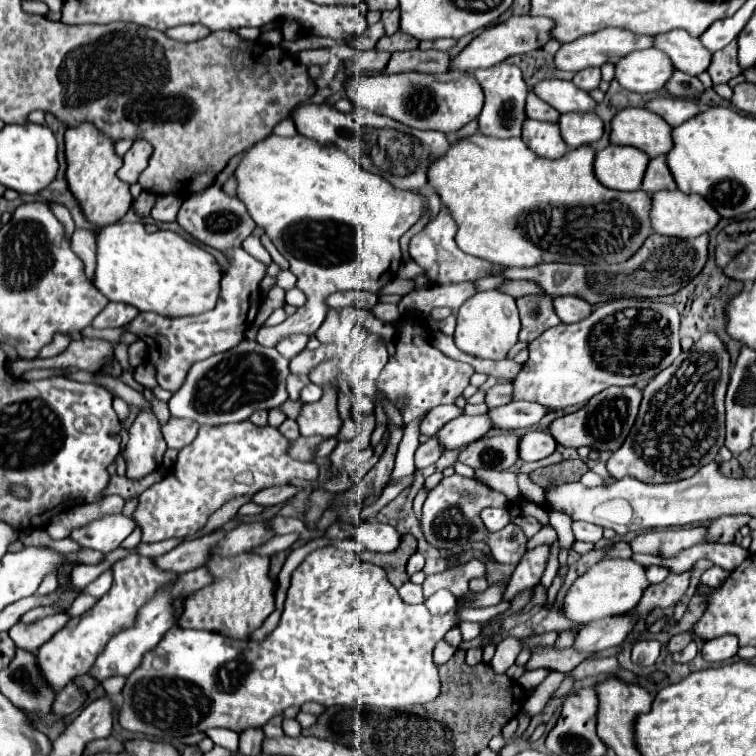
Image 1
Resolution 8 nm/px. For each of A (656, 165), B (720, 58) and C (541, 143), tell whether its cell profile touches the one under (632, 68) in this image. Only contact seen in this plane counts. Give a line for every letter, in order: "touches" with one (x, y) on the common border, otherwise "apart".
A: apart
B: apart
C: apart

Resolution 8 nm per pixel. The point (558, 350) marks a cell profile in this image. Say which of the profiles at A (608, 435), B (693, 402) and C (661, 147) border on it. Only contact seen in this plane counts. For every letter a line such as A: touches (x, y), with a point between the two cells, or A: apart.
A: touches (607, 387)
B: touches (667, 365)
C: apart

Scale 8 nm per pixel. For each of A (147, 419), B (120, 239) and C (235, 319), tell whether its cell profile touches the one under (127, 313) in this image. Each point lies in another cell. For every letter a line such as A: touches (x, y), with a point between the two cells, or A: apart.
A: apart
B: touches (126, 303)
C: touches (130, 320)

